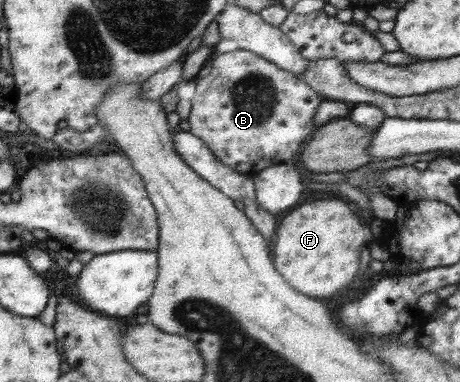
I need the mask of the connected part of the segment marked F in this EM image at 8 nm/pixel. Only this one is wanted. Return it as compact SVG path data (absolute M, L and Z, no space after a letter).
M327 199L303 203L289 211L278 228L271 245L275 270L301 294L309 298L329 298L343 284L351 282L359 268L361 244L373 241L369 228L361 226L357 216L347 208L347 200Z

